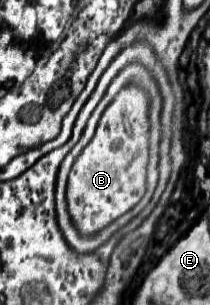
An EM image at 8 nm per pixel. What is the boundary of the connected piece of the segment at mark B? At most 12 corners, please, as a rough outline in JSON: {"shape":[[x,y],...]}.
{"shape":[[124,88],[72,166],[68,212],[92,234],[146,188],[148,98]]}

